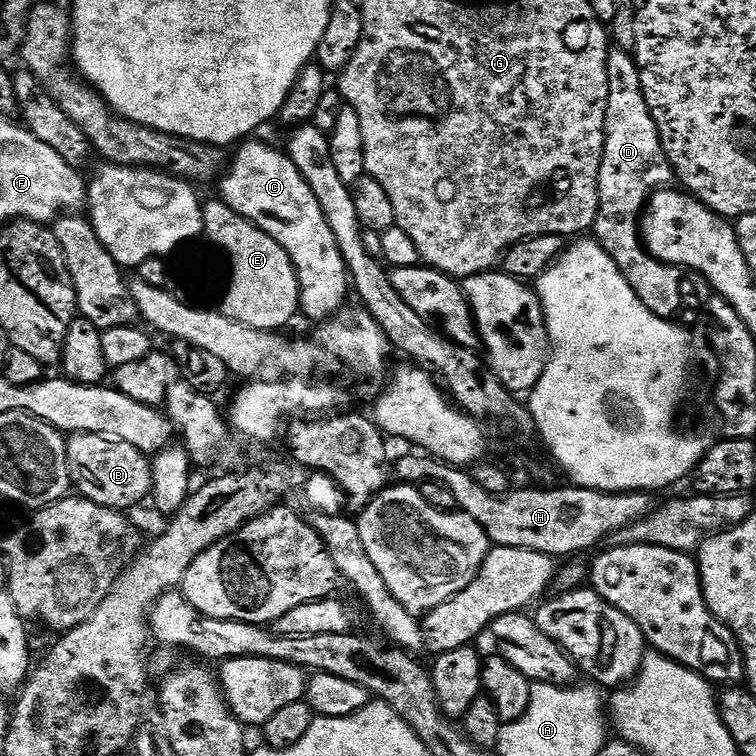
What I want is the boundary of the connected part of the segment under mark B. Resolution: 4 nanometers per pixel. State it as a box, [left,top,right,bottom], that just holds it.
[67,432,152,510]

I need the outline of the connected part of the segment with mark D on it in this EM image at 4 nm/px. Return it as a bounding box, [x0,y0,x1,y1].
[592,52,685,320]

